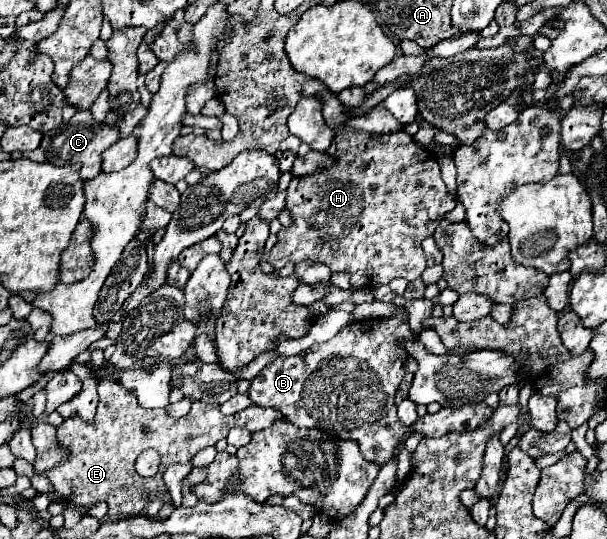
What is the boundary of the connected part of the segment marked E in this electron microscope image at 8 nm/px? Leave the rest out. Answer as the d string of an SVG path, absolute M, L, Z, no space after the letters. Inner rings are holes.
M104 379L98 385L98 395L100 401L94 423L72 417L64 419L64 423L58 427L58 445L62 449L68 449L68 459L48 471L42 471L42 475L48 477L60 499L68 503L88 507L96 505L98 501L106 501L108 519L112 521L138 515L146 505L142 499L142 491L156 489L160 493L168 493L162 479L168 465L190 463L200 449L226 439L228 431L234 427L246 427L254 433L272 425L276 419L282 419L276 409L264 409L256 405L250 405L248 409L234 415L222 415L216 403L202 401L196 401L186 417L174 419L166 413L166 409L140 407L136 395L124 389L116 379ZM144 449L156 449L162 457L158 473L148 479L140 477L134 469L134 461Z

